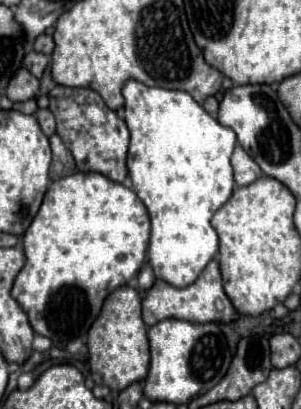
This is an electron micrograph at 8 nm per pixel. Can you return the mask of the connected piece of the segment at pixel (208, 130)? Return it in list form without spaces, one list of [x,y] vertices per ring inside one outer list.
[[[131,79],[123,85],[123,97],[125,123],[131,133],[129,177],[151,217],[149,263],[157,279],[173,287],[187,287],[219,247],[211,217],[235,189],[231,169],[235,131],[223,127],[185,91],[147,87]]]

